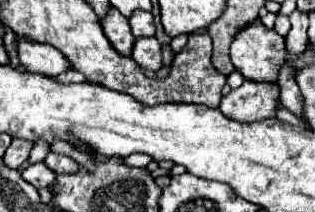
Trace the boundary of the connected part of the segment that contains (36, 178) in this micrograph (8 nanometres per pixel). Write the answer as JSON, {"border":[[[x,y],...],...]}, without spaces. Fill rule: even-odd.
{"border":[[[45,163],[27,165],[27,167],[21,171],[21,177],[23,177],[27,183],[33,183],[37,189],[49,187],[49,185],[55,181],[55,173],[53,173]]]}

